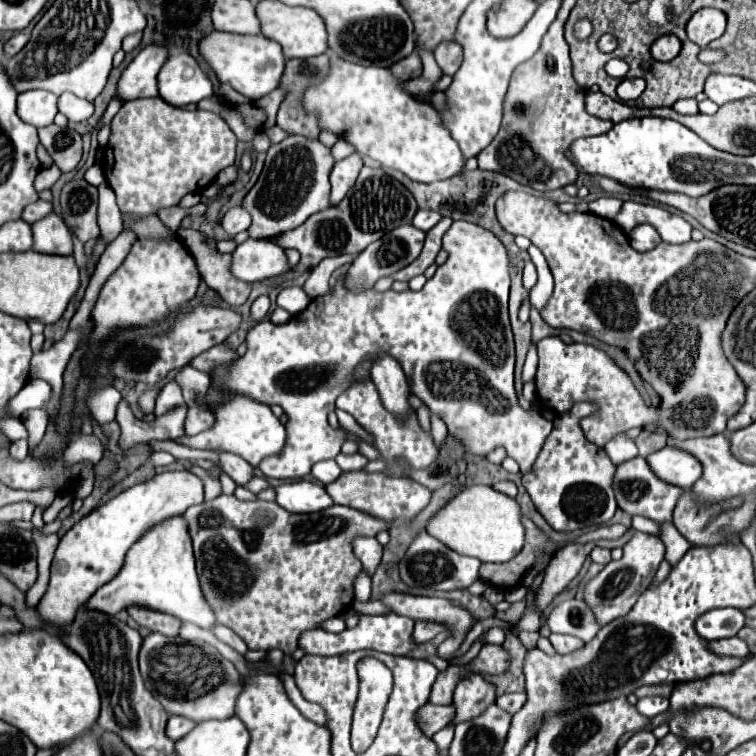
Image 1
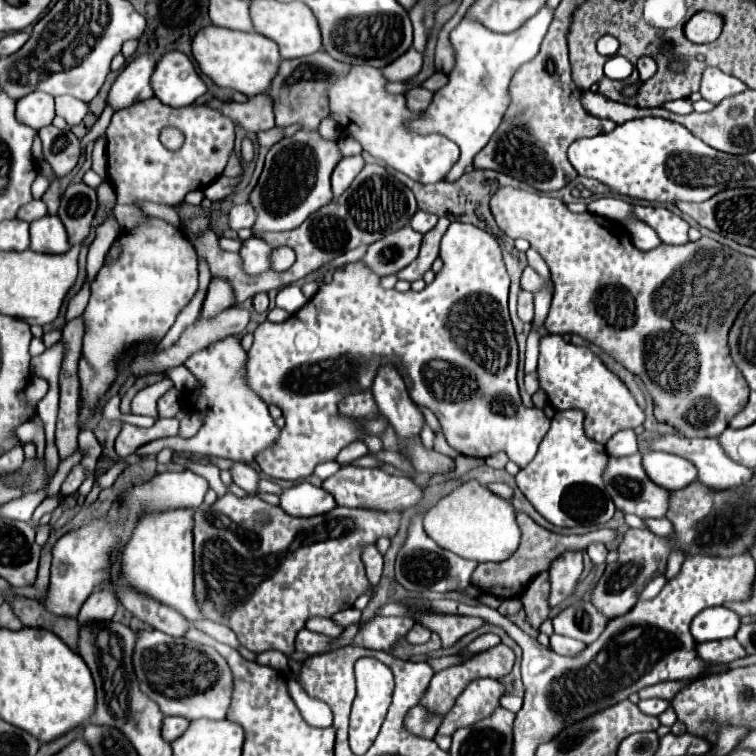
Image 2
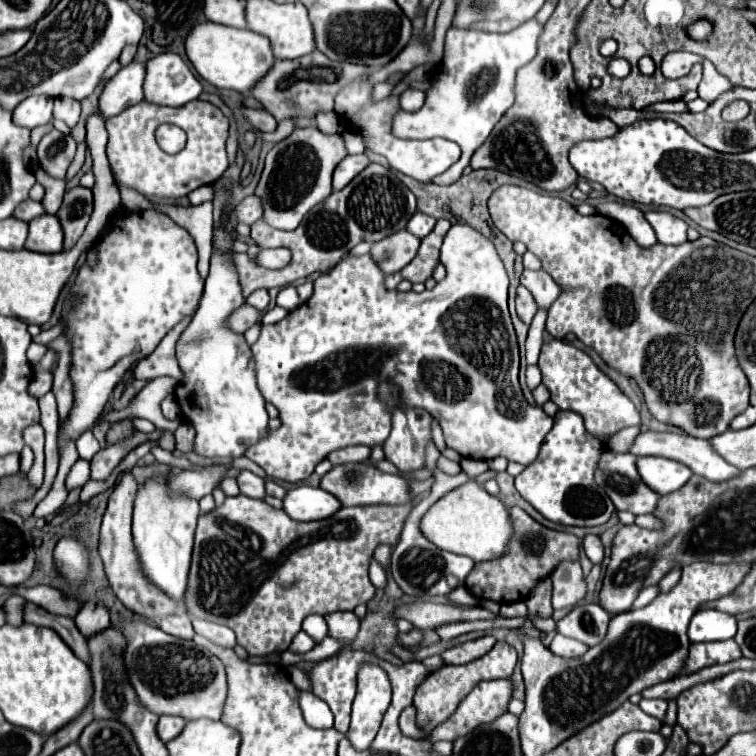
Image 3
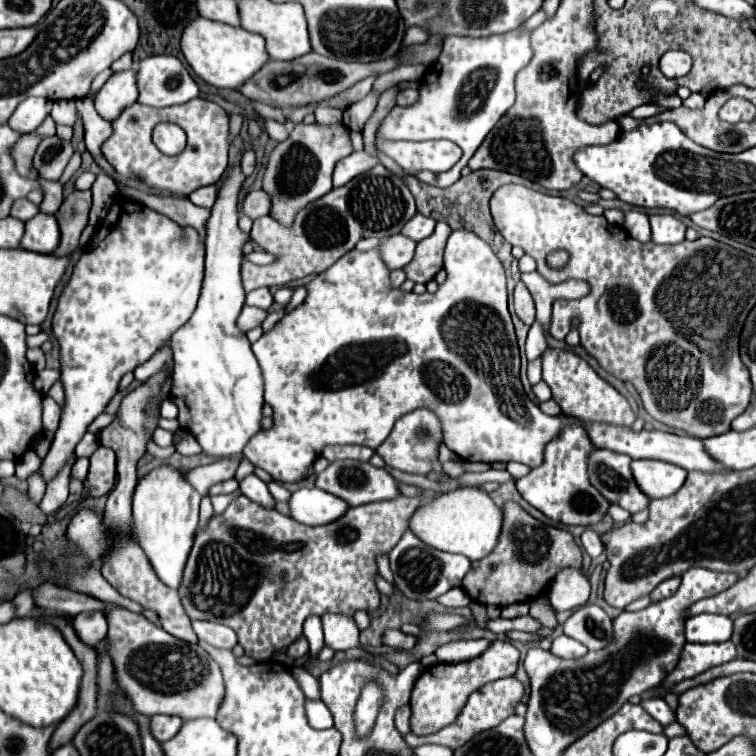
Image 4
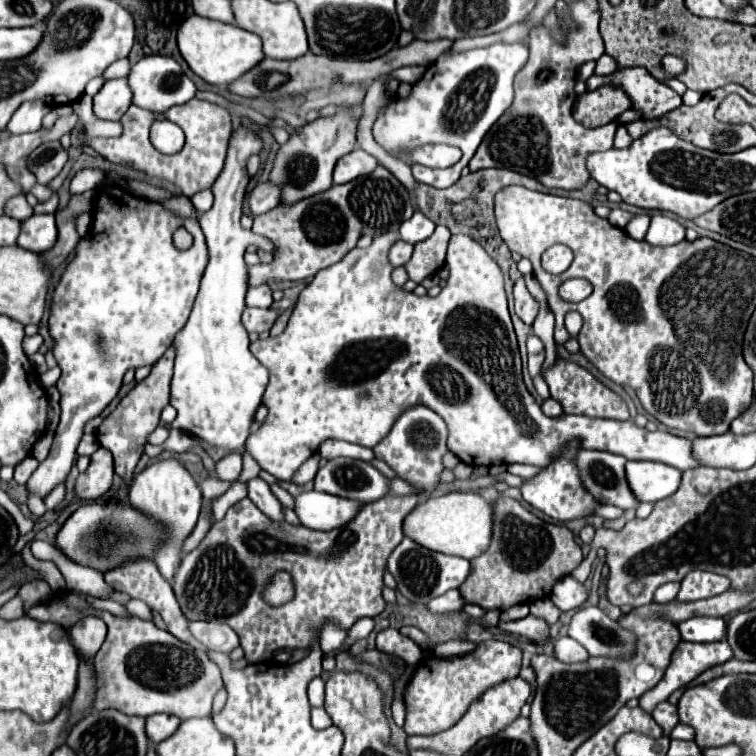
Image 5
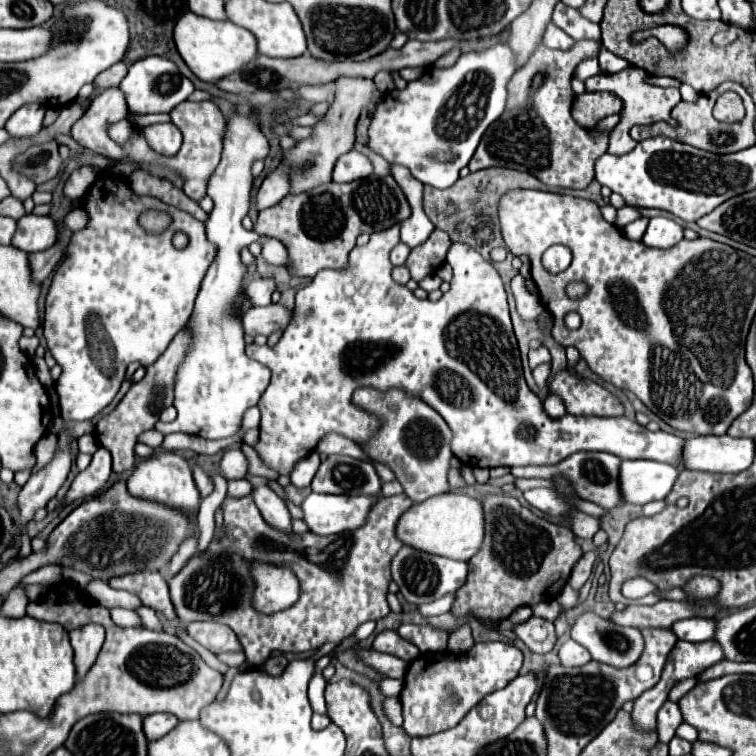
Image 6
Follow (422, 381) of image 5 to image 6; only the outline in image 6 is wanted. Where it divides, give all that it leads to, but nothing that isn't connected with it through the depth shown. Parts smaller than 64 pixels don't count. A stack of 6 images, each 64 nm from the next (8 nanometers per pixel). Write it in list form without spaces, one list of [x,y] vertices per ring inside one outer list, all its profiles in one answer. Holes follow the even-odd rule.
[[[400,224],[370,234],[370,242],[366,246],[356,246],[350,252],[346,270],[322,270],[308,286],[296,292],[296,318],[284,330],[274,348],[256,344],[246,346],[252,360],[272,370],[272,380],[258,402],[262,414],[262,438],[254,446],[264,464],[280,474],[290,474],[294,464],[308,456],[328,432],[338,432],[358,444],[368,440],[380,428],[380,420],[352,406],[352,392],[364,386],[378,390],[400,386],[410,394],[420,396],[446,420],[454,432],[452,452],[468,466],[512,468],[528,464],[558,464],[574,452],[598,450],[616,454],[622,460],[646,458],[682,468],[680,458],[684,440],[676,434],[664,430],[650,432],[626,416],[590,418],[564,414],[562,418],[550,418],[544,412],[540,398],[524,380],[506,290],[494,266],[468,244],[452,244],[448,252],[448,264],[454,268],[450,290],[438,302],[418,300],[406,286],[396,284],[390,276],[392,264],[388,254],[398,242]]]

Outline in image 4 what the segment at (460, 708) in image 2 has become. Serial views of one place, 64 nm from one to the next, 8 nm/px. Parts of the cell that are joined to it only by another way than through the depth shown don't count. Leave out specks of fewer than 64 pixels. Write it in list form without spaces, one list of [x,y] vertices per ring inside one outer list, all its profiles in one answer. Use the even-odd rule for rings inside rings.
[[[502,678],[502,680],[490,682],[468,698],[466,706],[462,708],[462,712],[454,724],[450,724],[450,726],[446,726],[434,734],[428,734],[428,736],[406,734],[404,740],[410,748],[422,746],[422,744],[440,744],[440,746],[448,746],[450,750],[456,750],[456,748],[460,748],[460,744],[466,744],[466,740],[472,740],[472,736],[486,732],[488,728],[496,728],[496,724],[500,724],[502,720],[512,716],[516,704],[522,700],[522,696],[524,696],[524,684],[518,682],[516,678]]]

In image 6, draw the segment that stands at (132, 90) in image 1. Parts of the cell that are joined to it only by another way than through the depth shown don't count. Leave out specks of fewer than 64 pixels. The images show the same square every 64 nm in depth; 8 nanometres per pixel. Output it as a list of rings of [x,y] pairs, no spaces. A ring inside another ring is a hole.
[[[110,88],[91,102],[86,116],[76,120],[70,134],[72,138],[98,154],[104,154],[112,160],[128,158],[124,152],[116,152],[116,142],[112,142],[107,134],[107,127],[120,122],[128,116],[128,106],[124,94],[118,88]]]

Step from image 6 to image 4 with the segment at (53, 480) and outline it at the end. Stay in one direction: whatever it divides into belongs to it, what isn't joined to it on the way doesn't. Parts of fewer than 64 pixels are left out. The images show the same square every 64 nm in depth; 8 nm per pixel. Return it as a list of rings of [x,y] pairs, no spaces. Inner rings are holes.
[[[116,196],[116,200],[108,206],[104,220],[92,234],[92,240],[82,250],[80,260],[74,264],[70,280],[58,298],[58,306],[52,318],[52,332],[60,344],[60,382],[64,384],[66,402],[50,452],[40,466],[40,476],[46,484],[56,476],[56,472],[60,472],[62,464],[68,464],[68,456],[74,456],[74,448],[82,440],[88,424],[104,412],[108,402],[118,392],[122,376],[148,362],[168,344],[170,336],[184,322],[188,322],[198,302],[202,274],[204,244],[194,228],[180,228],[168,216]]]

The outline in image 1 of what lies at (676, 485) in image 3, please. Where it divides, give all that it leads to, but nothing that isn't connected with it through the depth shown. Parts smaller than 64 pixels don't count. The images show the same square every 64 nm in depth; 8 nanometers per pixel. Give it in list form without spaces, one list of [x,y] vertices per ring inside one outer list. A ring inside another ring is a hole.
[[[662,448],[654,454],[650,454],[648,458],[648,466],[652,468],[652,472],[670,484],[678,484],[678,488],[692,488],[692,484],[700,478],[702,474],[702,466],[700,462],[690,456],[684,450],[678,448]]]

